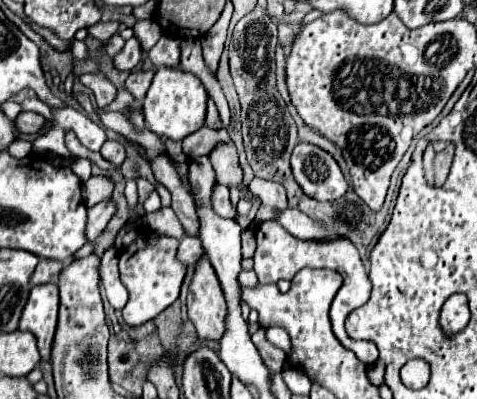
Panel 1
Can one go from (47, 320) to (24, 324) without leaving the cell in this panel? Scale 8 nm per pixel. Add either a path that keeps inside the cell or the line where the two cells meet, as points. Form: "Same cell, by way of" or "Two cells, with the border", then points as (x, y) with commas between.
Same cell, by way of (37, 325)

